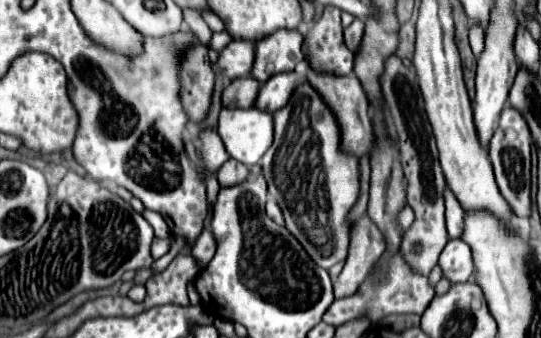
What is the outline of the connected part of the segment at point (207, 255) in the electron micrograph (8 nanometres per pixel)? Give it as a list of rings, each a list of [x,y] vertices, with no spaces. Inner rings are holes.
[[[205,228],[205,230],[201,232],[201,236],[197,238],[195,246],[191,248],[191,254],[195,256],[195,260],[197,260],[199,264],[207,266],[207,264],[211,262],[213,254],[215,254],[215,248],[217,248],[217,246],[215,246],[213,234],[211,234],[211,230],[209,230],[209,228]]]

